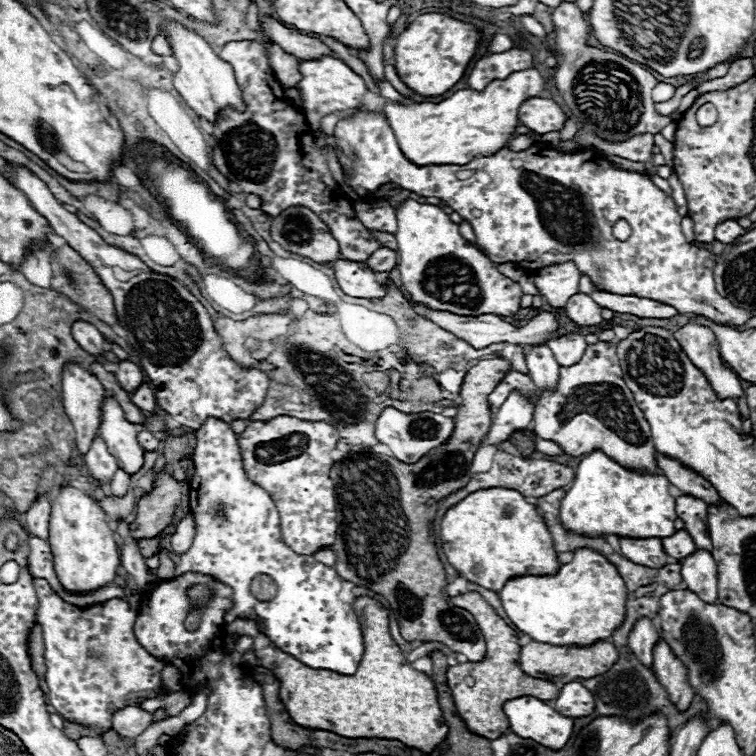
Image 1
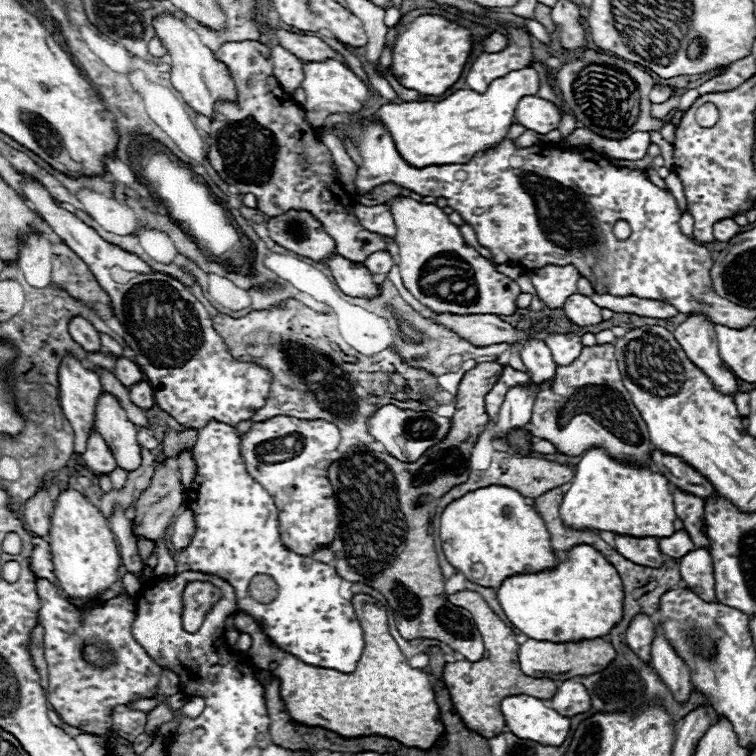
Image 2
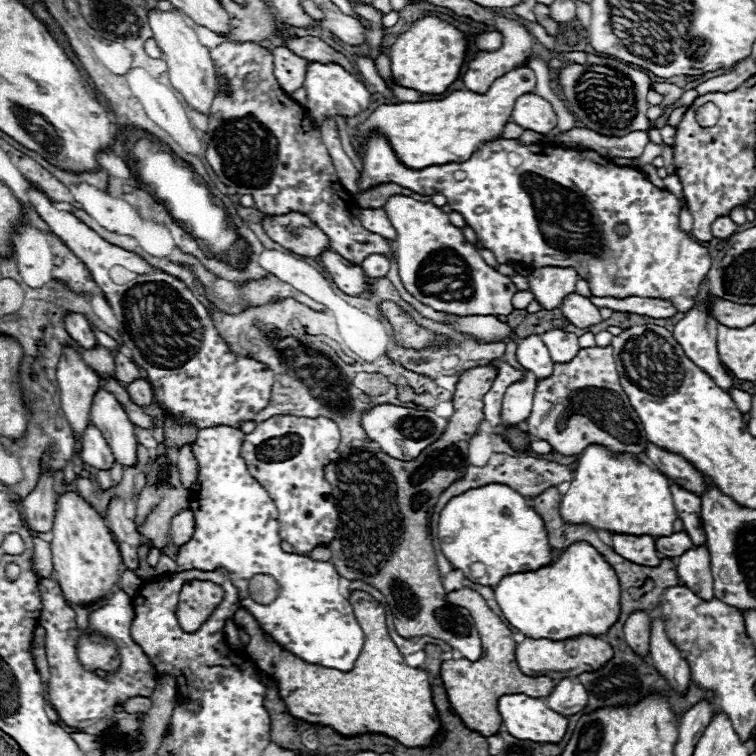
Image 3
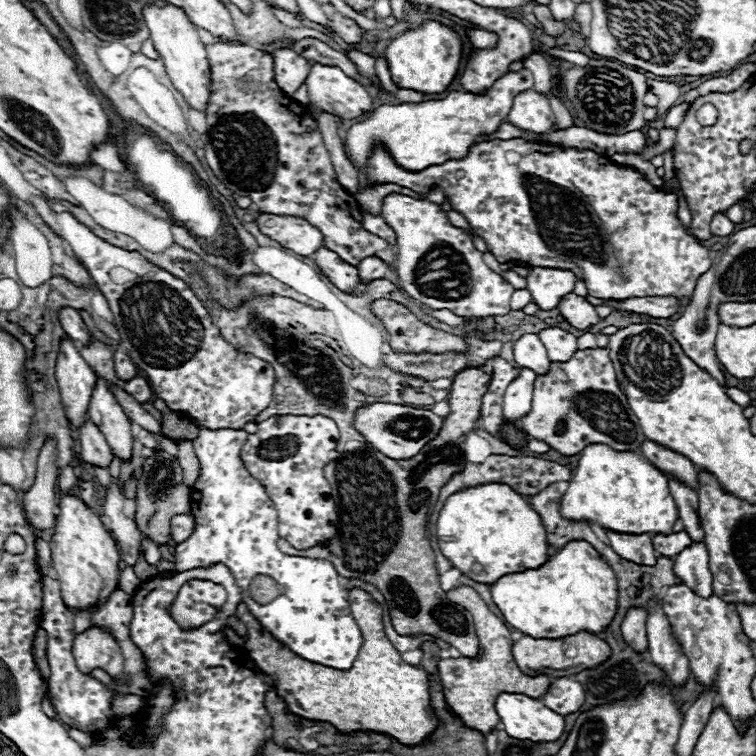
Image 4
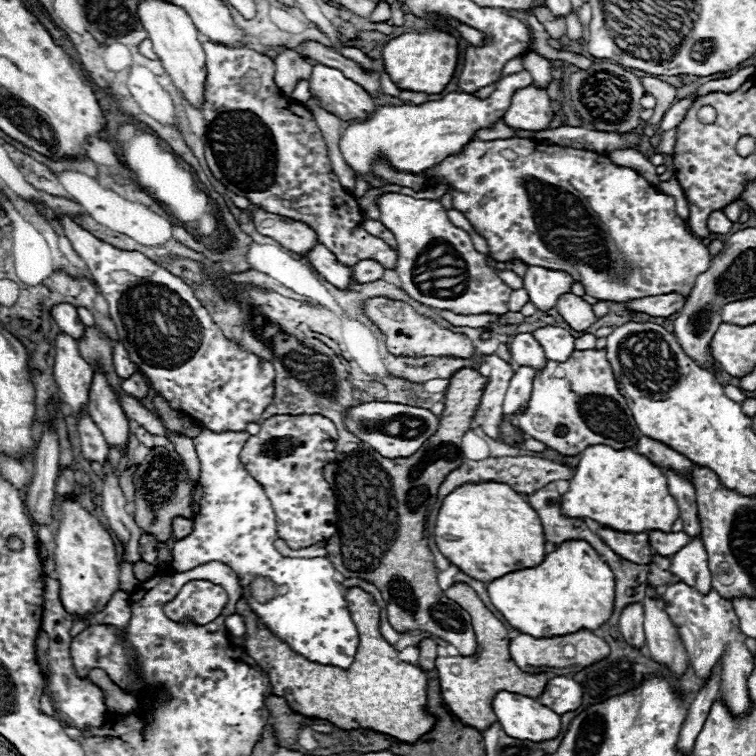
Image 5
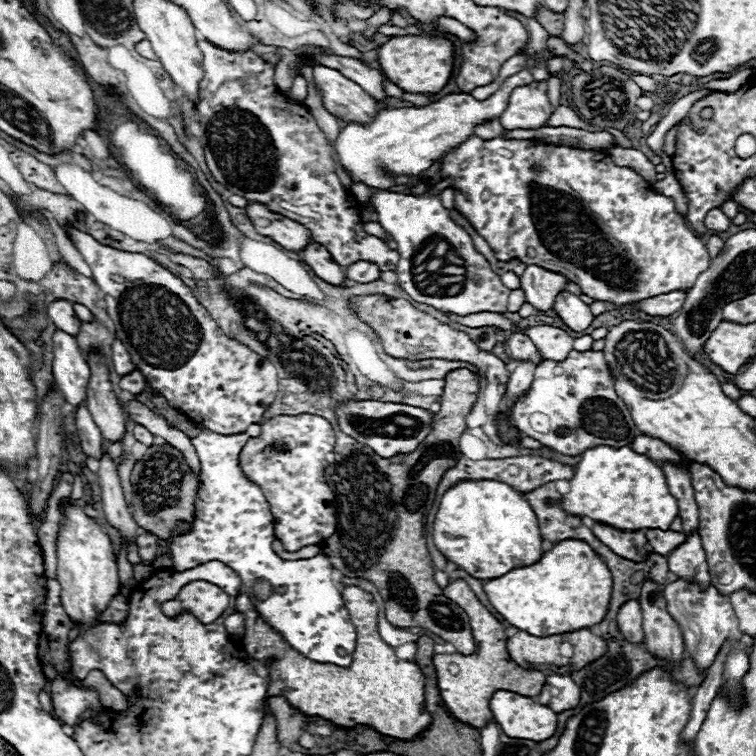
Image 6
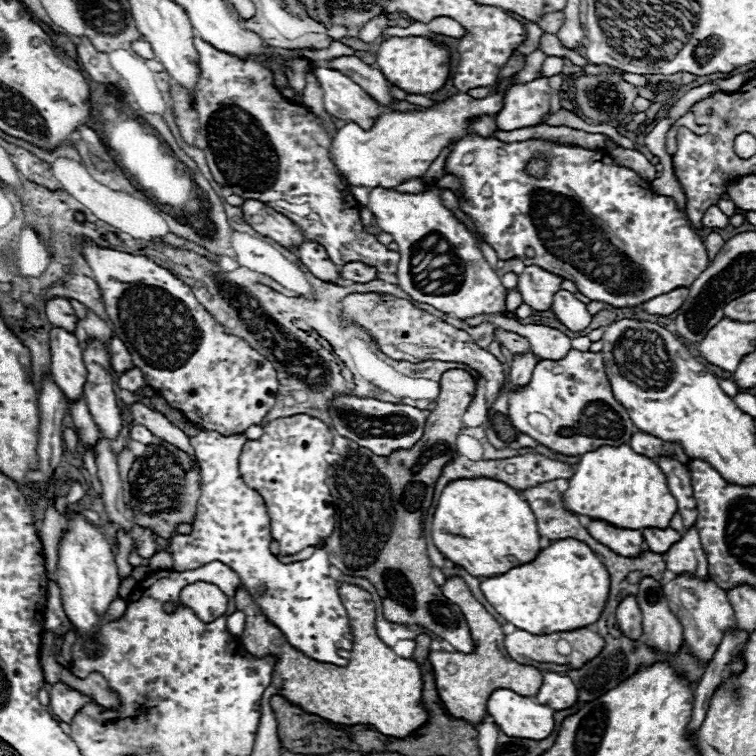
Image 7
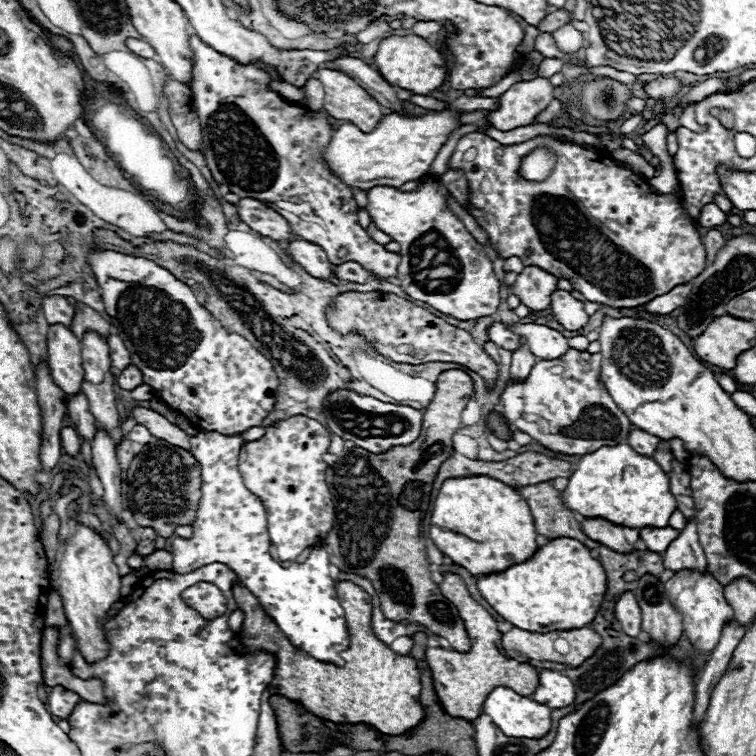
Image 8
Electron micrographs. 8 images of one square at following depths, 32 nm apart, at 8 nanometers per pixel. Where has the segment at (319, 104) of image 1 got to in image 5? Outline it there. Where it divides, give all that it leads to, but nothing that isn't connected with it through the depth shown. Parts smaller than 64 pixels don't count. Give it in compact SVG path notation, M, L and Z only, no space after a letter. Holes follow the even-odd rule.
M316 64L310 78L310 90L318 96L320 106L340 120L368 120L374 110L374 98L340 70Z

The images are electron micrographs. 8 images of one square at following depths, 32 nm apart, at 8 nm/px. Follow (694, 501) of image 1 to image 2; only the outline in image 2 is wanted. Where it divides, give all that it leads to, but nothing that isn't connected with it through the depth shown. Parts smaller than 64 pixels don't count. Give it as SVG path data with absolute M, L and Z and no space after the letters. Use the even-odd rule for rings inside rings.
M678 488L674 492L674 498L676 498L676 514L684 522L684 530L690 534L694 546L710 548L708 536L704 534L704 500Z

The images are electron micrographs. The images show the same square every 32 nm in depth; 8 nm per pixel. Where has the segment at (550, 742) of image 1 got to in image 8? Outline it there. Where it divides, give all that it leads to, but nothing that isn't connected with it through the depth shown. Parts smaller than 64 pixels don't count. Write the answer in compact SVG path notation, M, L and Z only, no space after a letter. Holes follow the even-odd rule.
M504 686L494 688L486 696L482 710L492 718L504 736L514 738L540 738L550 730L552 724L548 706L520 696Z

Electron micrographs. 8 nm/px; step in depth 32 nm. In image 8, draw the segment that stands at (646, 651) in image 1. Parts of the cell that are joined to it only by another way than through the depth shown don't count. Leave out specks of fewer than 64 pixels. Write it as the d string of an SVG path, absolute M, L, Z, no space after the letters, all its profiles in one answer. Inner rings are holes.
M622 592L618 596L614 612L616 612L616 618L618 618L622 630L628 636L638 636L642 614L640 614L640 606L638 606L638 602L636 602L636 598L634 598L632 592Z

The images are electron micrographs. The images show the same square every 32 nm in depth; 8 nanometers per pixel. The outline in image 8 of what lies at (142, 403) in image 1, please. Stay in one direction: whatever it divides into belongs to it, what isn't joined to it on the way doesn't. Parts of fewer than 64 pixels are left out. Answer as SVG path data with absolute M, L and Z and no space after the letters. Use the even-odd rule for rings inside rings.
M126 366L120 374L118 374L118 378L116 378L116 382L118 382L118 386L122 388L122 390L132 390L132 388L136 388L138 384L142 384L142 374L140 374L140 370L136 368L136 366Z

